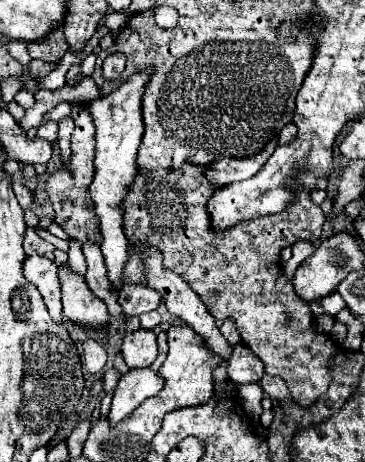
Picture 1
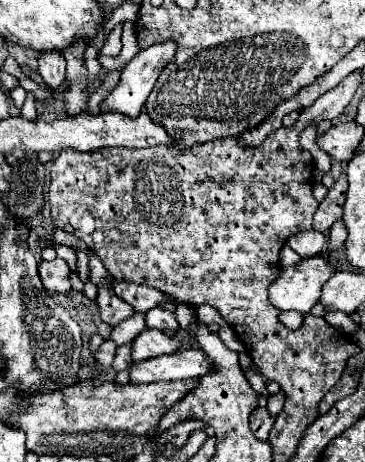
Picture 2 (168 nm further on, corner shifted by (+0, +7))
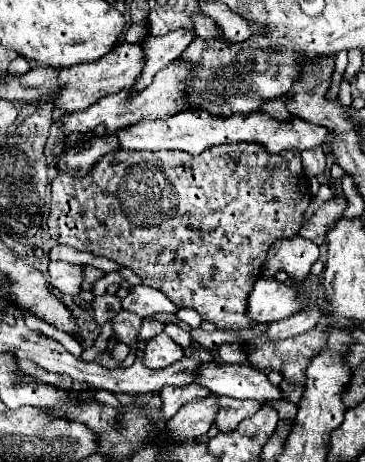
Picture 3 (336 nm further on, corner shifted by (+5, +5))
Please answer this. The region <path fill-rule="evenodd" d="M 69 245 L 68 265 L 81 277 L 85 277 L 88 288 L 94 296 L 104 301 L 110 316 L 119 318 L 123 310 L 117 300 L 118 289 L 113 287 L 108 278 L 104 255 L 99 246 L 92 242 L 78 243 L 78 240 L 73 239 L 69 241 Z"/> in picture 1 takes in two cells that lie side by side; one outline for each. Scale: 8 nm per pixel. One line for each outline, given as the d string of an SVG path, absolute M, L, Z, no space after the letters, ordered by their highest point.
M71 239L69 241L69 245L70 249L67 251L67 263L68 265L71 265L71 267L75 269L79 275L81 275L81 277L85 277L87 274L87 264L84 253L82 251L83 243L78 243L78 240Z
M86 242L82 245L82 251L87 264L85 279L88 283L88 288L90 288L94 296L104 301L111 317L119 318L123 310L117 300L118 289L113 287L112 281L108 278L101 249L97 244Z

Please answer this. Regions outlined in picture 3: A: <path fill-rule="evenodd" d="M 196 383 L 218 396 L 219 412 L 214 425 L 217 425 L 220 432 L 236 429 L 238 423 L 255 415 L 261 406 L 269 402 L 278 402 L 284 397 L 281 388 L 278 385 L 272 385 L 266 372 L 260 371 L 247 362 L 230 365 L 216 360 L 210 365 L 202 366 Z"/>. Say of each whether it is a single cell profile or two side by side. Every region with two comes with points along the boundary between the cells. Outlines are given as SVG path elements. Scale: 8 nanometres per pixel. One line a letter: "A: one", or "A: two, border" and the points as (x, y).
A: two, border (218, 397), (224, 395), (234, 398), (249, 398), (261, 405)

